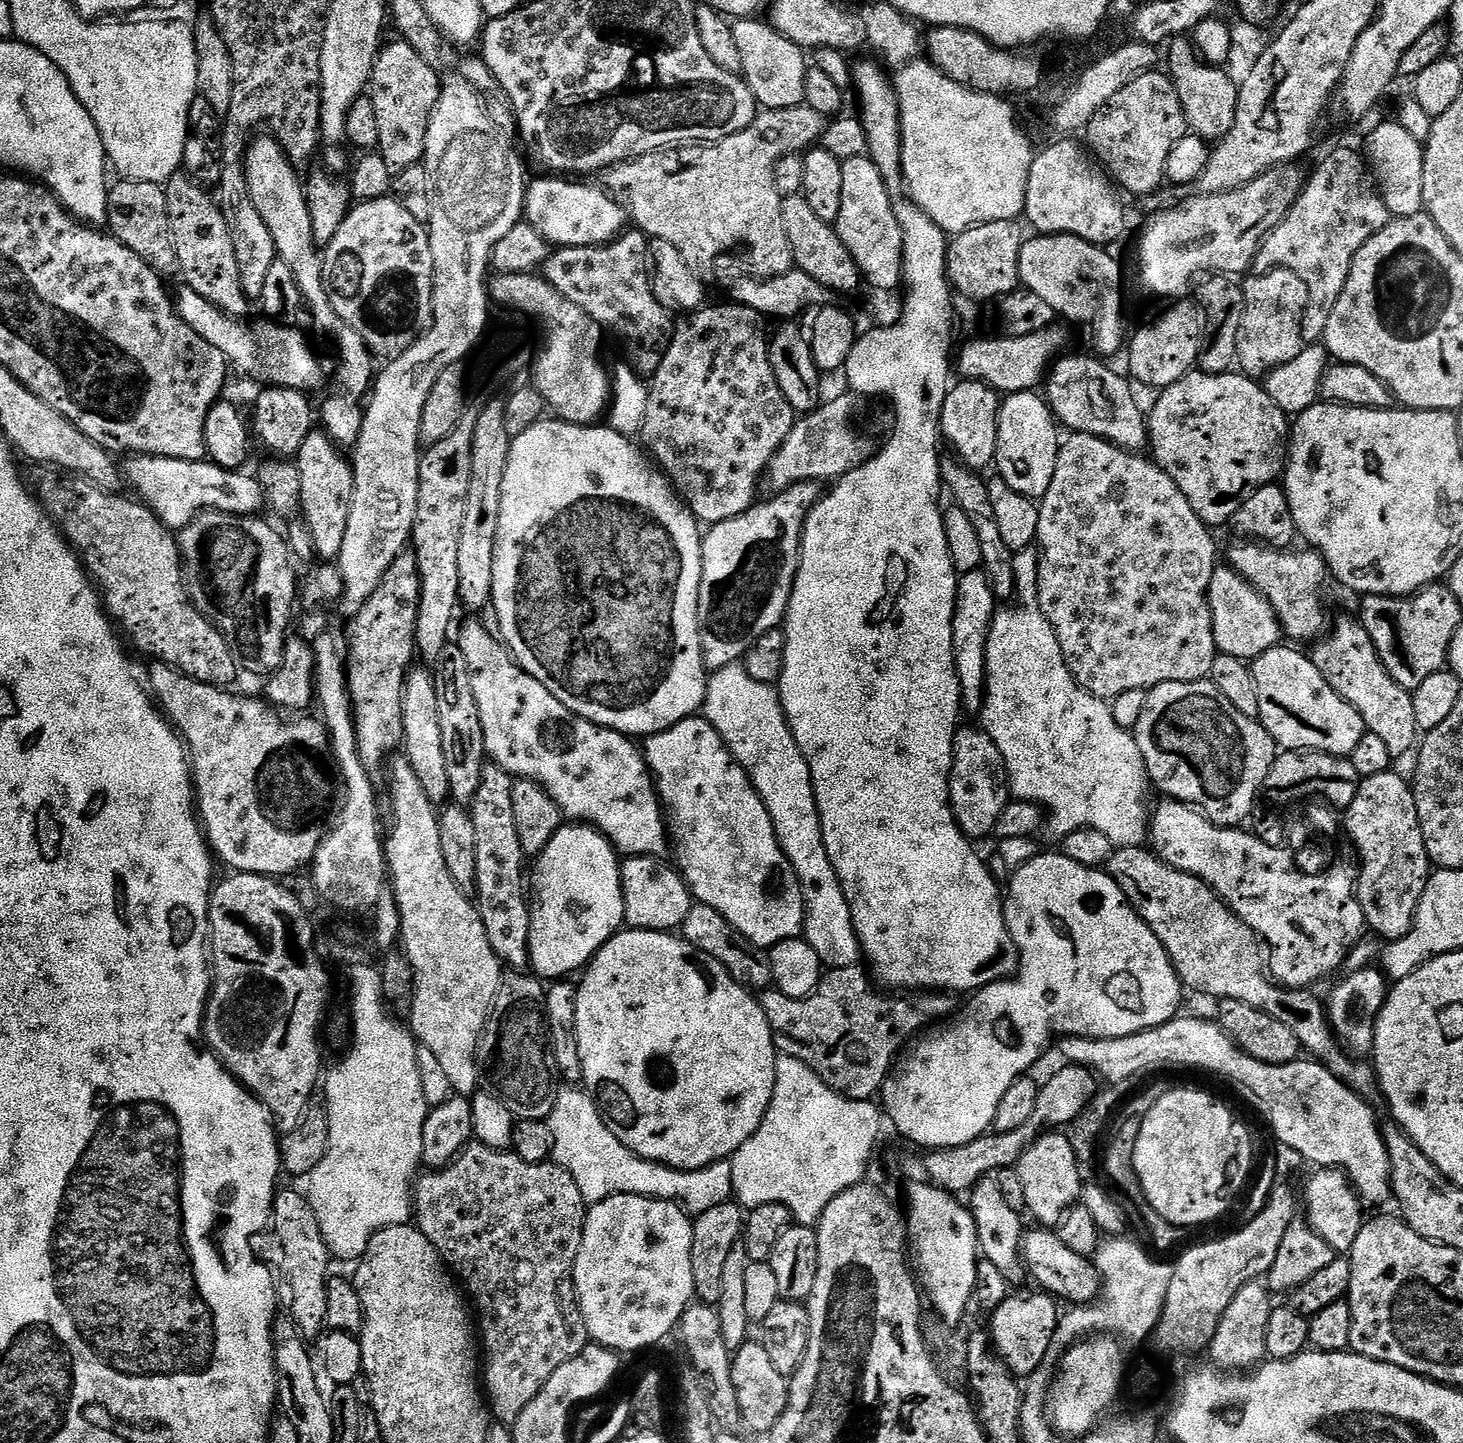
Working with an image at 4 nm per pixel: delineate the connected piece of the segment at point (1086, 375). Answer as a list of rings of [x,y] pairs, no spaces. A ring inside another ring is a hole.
[[[1061,355],[1048,369],[1046,383],[1042,388],[1052,415],[1057,421],[1065,429],[1068,427],[1069,433],[1094,434],[1106,442],[1125,448],[1128,452],[1139,453],[1147,449],[1149,443],[1146,412],[1145,409],[1140,409],[1140,404],[1132,393],[1133,385],[1129,377],[1119,376],[1108,365],[1111,363],[1095,355],[1068,355]]]

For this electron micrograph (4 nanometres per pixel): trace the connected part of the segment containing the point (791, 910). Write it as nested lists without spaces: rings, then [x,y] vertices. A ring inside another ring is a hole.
[[[699,715],[647,737],[643,741],[644,761],[656,786],[671,847],[676,848],[675,867],[699,903],[710,906],[752,944],[765,950],[783,940],[795,940],[804,931],[804,895],[798,878],[780,849],[774,822],[750,782],[746,770],[730,754],[718,730]]]

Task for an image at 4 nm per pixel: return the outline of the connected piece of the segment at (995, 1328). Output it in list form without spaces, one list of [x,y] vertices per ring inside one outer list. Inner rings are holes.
[[[1036,1290],[1033,1291],[1033,1293],[1033,1296],[1016,1296],[1016,1294],[1010,1294],[1000,1306],[990,1312],[990,1318],[992,1318],[992,1328],[990,1327],[990,1343],[996,1355],[1000,1357],[1000,1361],[1002,1361],[1002,1363],[1012,1371],[1013,1376],[1017,1378],[1027,1378],[1046,1364],[1047,1350],[1050,1348],[1051,1338],[1054,1336],[1055,1328],[1058,1326],[1062,1315],[1061,1309],[1056,1309],[1056,1304],[1058,1305],[1057,1297],[1049,1296],[1048,1293],[1043,1290]]]

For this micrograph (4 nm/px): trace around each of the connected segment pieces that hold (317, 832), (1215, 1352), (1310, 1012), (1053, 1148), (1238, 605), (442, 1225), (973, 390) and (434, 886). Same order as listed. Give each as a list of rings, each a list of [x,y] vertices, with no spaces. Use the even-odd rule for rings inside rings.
[[[156,662],[151,666],[150,692],[186,745],[194,785],[194,807],[215,859],[219,863],[221,860],[233,873],[249,872],[273,878],[285,878],[299,868],[307,869],[316,857],[326,829],[333,823],[332,811],[336,808],[338,776],[330,763],[328,729],[319,719],[296,720],[291,724],[263,699],[231,696],[228,693],[231,691],[204,684],[169,664]]]
[[[1253,1282],[1242,1286],[1238,1294],[1234,1294],[1234,1302],[1226,1306],[1222,1314],[1222,1322],[1218,1322],[1218,1330],[1210,1345],[1211,1363],[1217,1369],[1227,1370],[1232,1374],[1240,1374],[1251,1370],[1268,1356],[1266,1350],[1266,1322],[1270,1322],[1270,1314],[1274,1307],[1273,1293],[1267,1283]]]
[[[1133,846],[1131,848],[1116,848],[1110,854],[1106,865],[1106,871],[1110,878],[1122,890],[1133,910],[1139,914],[1154,930],[1158,942],[1166,950],[1170,962],[1176,973],[1180,975],[1180,983],[1185,989],[1193,988],[1204,996],[1216,996],[1217,1001],[1237,1000],[1246,1002],[1246,1006],[1254,1006],[1270,1018],[1278,1018],[1278,1022],[1286,1022],[1290,1030],[1294,1030],[1294,1038],[1298,1038],[1301,1049],[1309,1057],[1315,1058],[1324,1067],[1329,1068],[1338,1079],[1350,1090],[1365,1098],[1375,1097],[1378,1092],[1376,1083],[1376,1069],[1371,1063],[1363,1064],[1363,1059],[1342,1050],[1333,1031],[1332,1025],[1328,1023],[1326,1008],[1311,995],[1311,991],[1302,988],[1285,988],[1277,984],[1266,971],[1265,961],[1260,960],[1260,948],[1258,937],[1242,918],[1238,918],[1229,910],[1228,905],[1221,900],[1220,895],[1206,882],[1202,882],[1197,876],[1186,874],[1174,866],[1170,866],[1165,860],[1156,857],[1155,852],[1144,846]]]
[[[1060,1130],[1045,1131],[1024,1151],[1015,1166],[1018,1178],[1022,1178],[1022,1190],[1026,1193],[1026,1212],[1036,1219],[1037,1225],[1049,1230],[1059,1225],[1060,1219],[1071,1208],[1077,1207],[1082,1196],[1082,1169],[1074,1158],[1074,1146]]]
[[[1218,566],[1214,570],[1210,578],[1208,605],[1219,655],[1251,662],[1281,643],[1282,629],[1280,619],[1274,614],[1274,606],[1270,606],[1268,599],[1231,566]]]
[[[479,1142],[465,1147],[459,1156],[445,1164],[443,1168],[425,1171],[415,1181],[415,1227],[419,1228],[422,1234],[426,1234],[426,1238],[430,1238],[432,1245],[440,1251],[440,1259],[454,1273],[455,1279],[462,1285],[463,1291],[467,1293],[470,1300],[470,1295],[472,1295],[471,1303],[474,1305],[475,1319],[478,1321],[478,1336],[482,1341],[482,1380],[486,1385],[486,1396],[490,1401],[491,1415],[495,1419],[497,1416],[500,1419],[497,1421],[501,1425],[515,1425],[522,1410],[526,1410],[526,1406],[530,1406],[530,1402],[534,1402],[534,1398],[540,1393],[542,1386],[546,1386],[546,1382],[550,1382],[550,1374],[554,1374],[554,1370],[558,1370],[558,1366],[566,1366],[566,1362],[570,1362],[570,1358],[574,1358],[582,1349],[589,1347],[590,1337],[580,1313],[580,1303],[576,1300],[576,1288],[572,1285],[574,1262],[578,1258],[578,1250],[582,1246],[585,1215],[586,1205],[582,1194],[578,1190],[574,1178],[565,1168],[558,1168],[552,1162],[531,1164],[511,1151],[488,1148]]]
[[[961,379],[960,384],[953,383],[946,394],[946,402],[942,406],[940,415],[940,430],[946,444],[953,448],[955,459],[961,464],[973,470],[981,470],[993,463],[998,450],[998,418],[1000,417],[1001,397],[992,388],[988,388],[982,382]]]
[[[397,755],[387,765],[387,772],[392,825],[388,828],[388,837],[383,837],[382,847],[386,872],[390,877],[390,891],[395,894],[400,911],[399,943],[402,948],[404,944],[408,964],[412,967],[410,1031],[422,1047],[430,1050],[434,1058],[438,1058],[438,1066],[442,1066],[442,1074],[446,1074],[451,1091],[468,1098],[478,1088],[476,1068],[478,1069],[480,1036],[492,1010],[492,999],[500,989],[502,965],[490,946],[490,940],[486,938],[484,924],[475,903],[456,885],[454,878],[450,878],[450,870],[446,870],[446,858],[442,858],[442,841],[438,839],[437,811],[422,790],[422,782],[418,782],[418,774],[414,774],[407,755]]]

